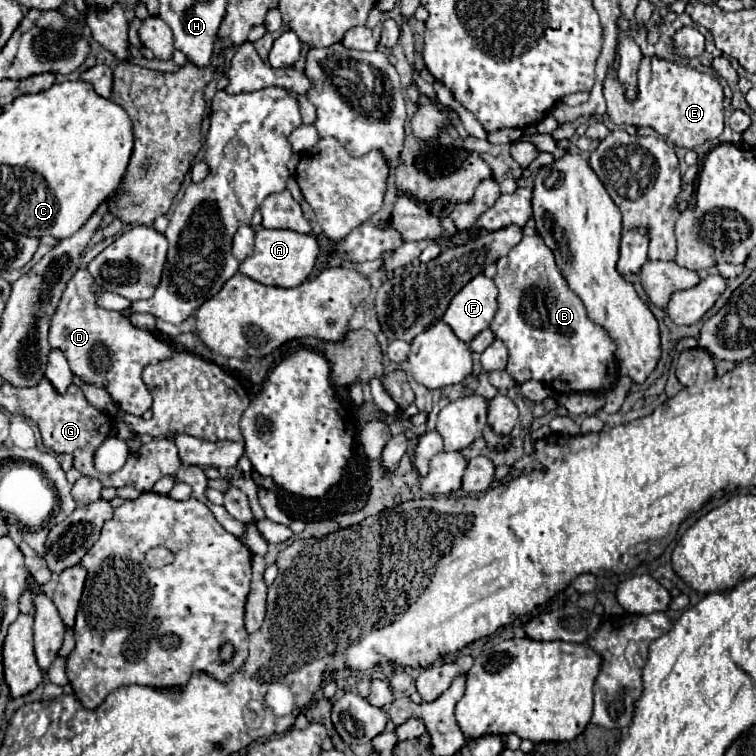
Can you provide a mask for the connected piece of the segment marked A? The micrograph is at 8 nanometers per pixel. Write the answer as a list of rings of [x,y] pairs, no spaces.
[[[268,230],[256,232],[256,246],[252,256],[240,262],[240,272],[266,286],[294,288],[300,286],[314,268],[318,256],[318,242],[314,234],[298,234],[292,230]]]

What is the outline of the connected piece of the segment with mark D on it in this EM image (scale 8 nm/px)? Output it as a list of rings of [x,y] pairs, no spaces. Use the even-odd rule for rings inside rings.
[[[78,270],[66,286],[56,314],[52,316],[50,346],[62,350],[70,370],[82,382],[104,388],[112,400],[128,414],[142,416],[152,406],[152,396],[142,382],[140,374],[144,366],[166,360],[174,348],[158,340],[152,332],[140,330],[130,324],[122,312],[106,310],[98,306],[98,284],[92,280],[88,270]]]

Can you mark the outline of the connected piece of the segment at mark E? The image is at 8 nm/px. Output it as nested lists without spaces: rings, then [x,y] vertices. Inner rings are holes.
[[[642,58],[640,68],[638,68],[638,94],[634,100],[628,100],[626,96],[626,88],[620,84],[618,74],[614,68],[608,70],[606,80],[604,80],[604,98],[608,104],[608,118],[622,126],[622,124],[630,124],[630,126],[650,126],[654,128],[658,134],[670,138],[676,146],[684,146],[686,150],[692,150],[700,144],[704,144],[704,140],[714,140],[722,134],[724,130],[724,90],[718,78],[714,78],[712,74],[704,74],[692,66],[684,66],[672,60],[664,60],[664,58]]]

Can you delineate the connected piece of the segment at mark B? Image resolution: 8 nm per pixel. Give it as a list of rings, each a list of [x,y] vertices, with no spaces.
[[[524,236],[508,256],[502,256],[496,262],[496,288],[498,288],[498,312],[490,328],[496,332],[508,348],[508,366],[506,370],[512,378],[522,384],[526,380],[540,380],[548,384],[556,394],[568,392],[608,392],[618,378],[616,366],[616,342],[606,328],[592,322],[586,314],[584,302],[570,290],[562,270],[558,268],[552,250],[544,244],[542,236]]]

